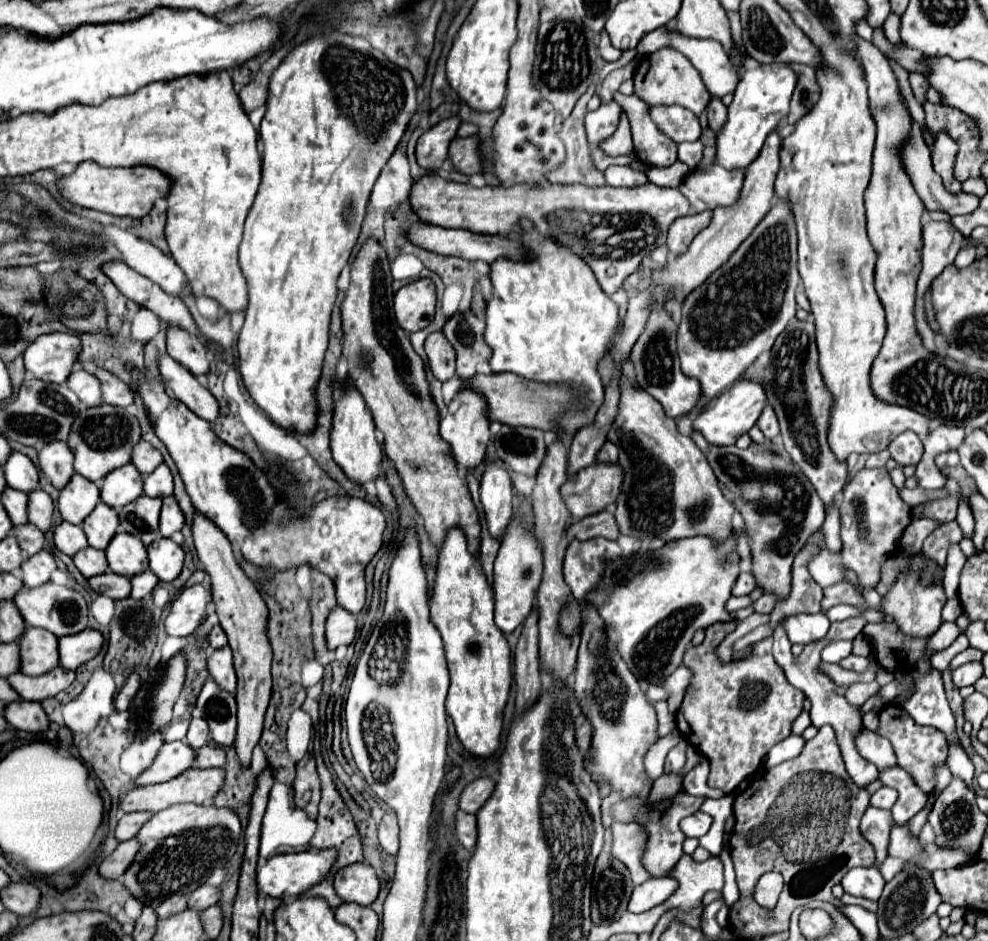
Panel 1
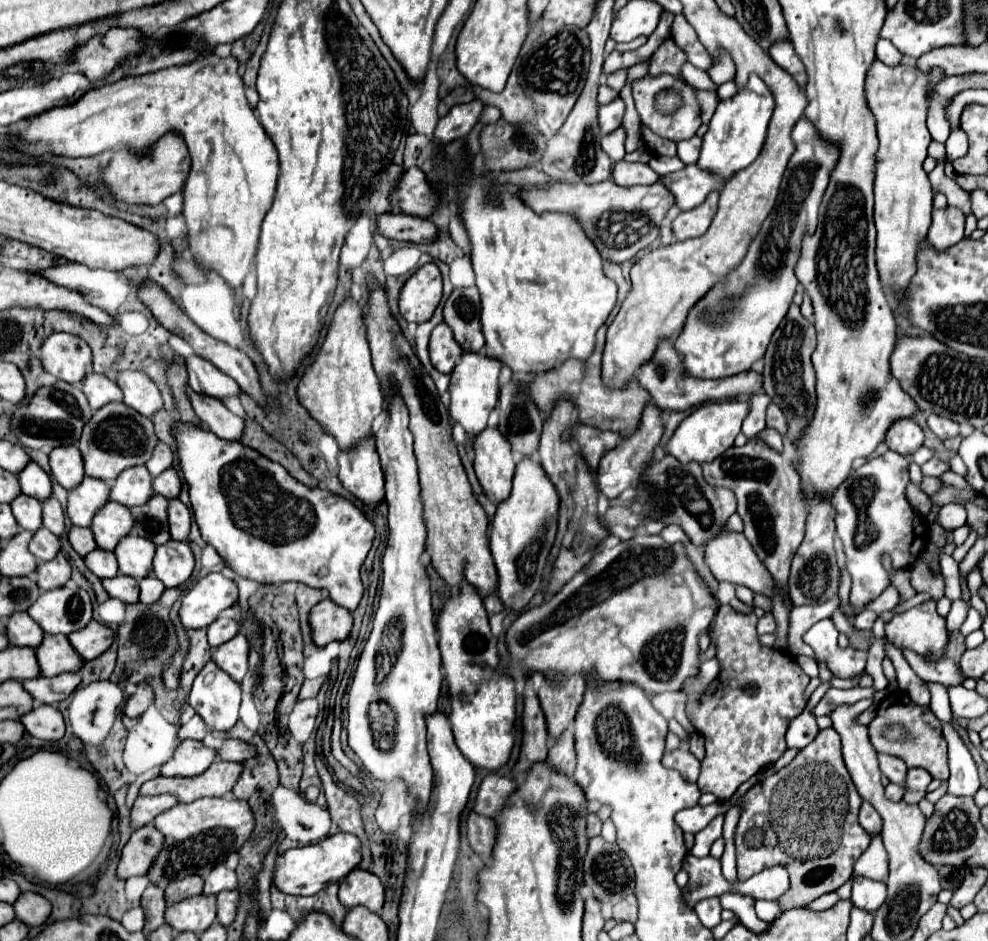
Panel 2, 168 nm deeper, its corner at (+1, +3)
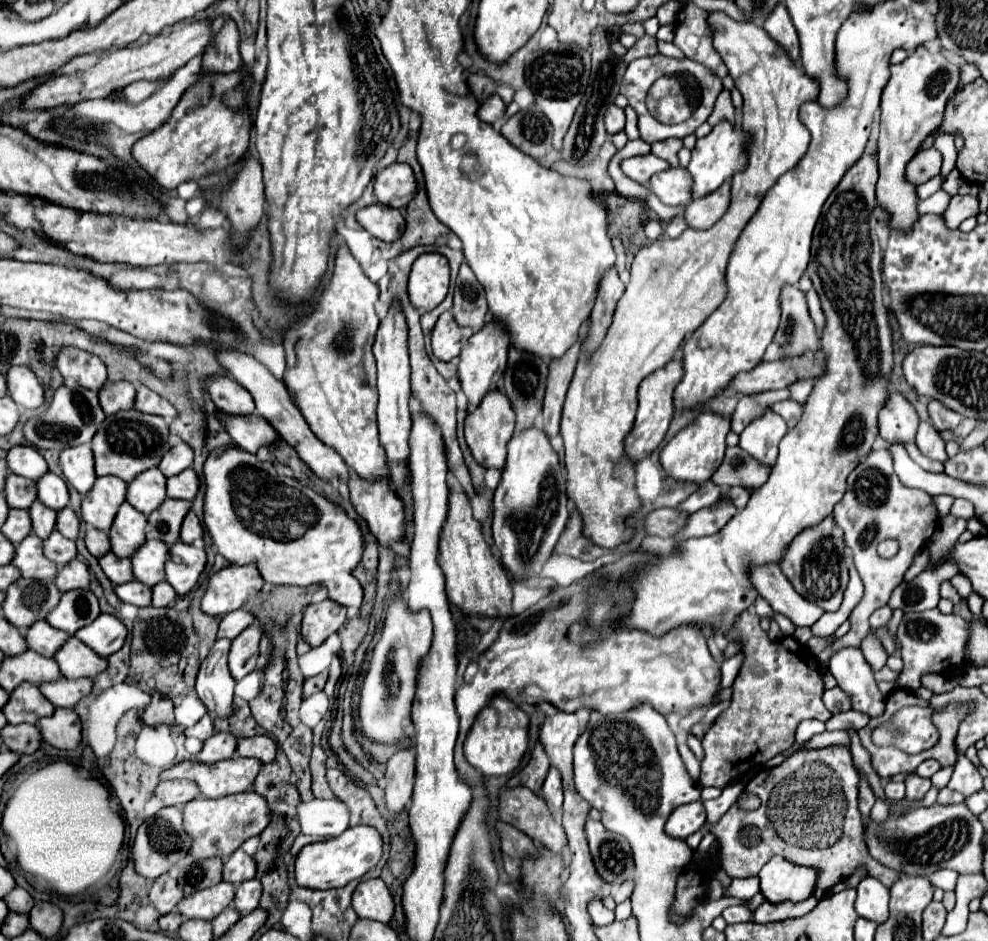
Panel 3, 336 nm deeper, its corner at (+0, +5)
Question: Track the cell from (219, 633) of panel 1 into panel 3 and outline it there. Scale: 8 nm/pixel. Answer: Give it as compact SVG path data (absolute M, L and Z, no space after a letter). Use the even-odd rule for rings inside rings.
M232 611L228 615L222 617L220 621L220 629L218 629L218 637L226 637L226 639L236 639L246 627L250 627L254 623L254 615L248 611Z

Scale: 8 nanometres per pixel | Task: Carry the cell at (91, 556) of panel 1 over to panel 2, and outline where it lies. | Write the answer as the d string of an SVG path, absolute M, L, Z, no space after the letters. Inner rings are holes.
M95 549L91 551L89 555L83 557L85 559L85 565L87 569L97 575L99 579L107 579L107 577L115 577L117 575L117 559L115 559L115 553L113 551L101 551L101 549Z

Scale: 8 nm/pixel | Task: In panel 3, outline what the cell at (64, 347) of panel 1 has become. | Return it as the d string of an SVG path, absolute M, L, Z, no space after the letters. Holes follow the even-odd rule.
M76 347L60 349L56 367L62 373L62 377L72 377L78 385L86 389L98 391L108 381L106 365L96 355L84 353L82 349L76 349Z

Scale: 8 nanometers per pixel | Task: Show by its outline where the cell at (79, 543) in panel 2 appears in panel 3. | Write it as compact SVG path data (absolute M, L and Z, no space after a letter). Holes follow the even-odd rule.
M88 527L86 531L86 547L94 557L104 557L106 553L110 553L110 537L106 531Z

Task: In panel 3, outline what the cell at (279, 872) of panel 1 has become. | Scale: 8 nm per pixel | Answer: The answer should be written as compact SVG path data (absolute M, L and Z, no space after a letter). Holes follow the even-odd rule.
M356 825L348 827L342 835L318 843L306 845L296 857L296 881L302 887L310 889L334 889L344 887L346 883L364 877L370 869L374 869L382 857L382 835L374 827Z

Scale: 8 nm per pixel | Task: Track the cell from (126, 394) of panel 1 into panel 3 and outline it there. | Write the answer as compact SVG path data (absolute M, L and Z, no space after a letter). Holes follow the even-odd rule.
M136 385L136 403L134 407L142 413L150 413L150 415L160 415L160 417L168 417L168 419L174 419L178 417L178 411L162 397L158 397L158 393L150 391L148 387L144 385Z

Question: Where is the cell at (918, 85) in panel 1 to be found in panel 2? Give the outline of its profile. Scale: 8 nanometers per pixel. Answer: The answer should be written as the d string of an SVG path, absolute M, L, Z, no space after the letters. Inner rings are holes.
M931 95L929 97L929 109L927 109L927 127L931 131L931 137L935 141L941 141L945 143L951 129L949 129L949 123L945 119L945 113L943 113L943 105Z

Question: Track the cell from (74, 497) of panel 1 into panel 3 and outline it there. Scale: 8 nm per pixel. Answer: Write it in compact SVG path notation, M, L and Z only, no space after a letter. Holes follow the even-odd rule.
M98 477L94 489L82 501L82 521L100 531L108 531L114 513L118 513L120 505L126 501L126 487L128 483L118 477Z

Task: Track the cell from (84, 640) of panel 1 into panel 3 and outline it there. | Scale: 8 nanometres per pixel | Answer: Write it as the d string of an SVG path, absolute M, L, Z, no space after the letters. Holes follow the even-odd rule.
M102 613L94 623L78 629L78 633L74 635L82 643L86 643L92 651L96 651L100 657L110 657L112 653L122 649L128 637L128 629L118 617L110 613Z

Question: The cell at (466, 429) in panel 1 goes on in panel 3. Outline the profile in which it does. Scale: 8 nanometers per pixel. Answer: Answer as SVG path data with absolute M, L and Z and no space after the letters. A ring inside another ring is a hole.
M488 321L462 347L462 353L458 357L460 359L458 375L460 375L462 391L466 393L466 397L470 401L470 407L478 405L482 401L482 397L496 387L496 383L498 383L498 379L506 367L508 345L510 345L510 337L506 337L506 333L502 333L502 329L498 329L498 325L494 325L494 321Z

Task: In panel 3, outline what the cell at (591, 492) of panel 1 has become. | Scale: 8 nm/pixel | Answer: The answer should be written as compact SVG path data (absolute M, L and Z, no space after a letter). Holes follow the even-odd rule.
M672 361L668 363L664 369L658 369L654 371L650 377L646 377L642 383L640 383L640 389L638 389L638 413L636 413L636 425L632 429L632 433L626 437L626 453L634 459L634 461L642 461L648 453L652 453L660 441L664 439L666 431L668 431L668 425L672 421L672 415L674 415L674 405L672 405L672 393L676 389L676 385L680 383L682 379L682 373L684 373L684 365L682 361Z

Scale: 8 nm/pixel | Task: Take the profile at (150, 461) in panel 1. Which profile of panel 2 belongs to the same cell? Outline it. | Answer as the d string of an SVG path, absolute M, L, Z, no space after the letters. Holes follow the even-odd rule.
M157 443L155 451L153 451L151 459L149 459L149 463L145 463L145 465L147 465L149 473L153 477L157 477L159 473L163 473L165 469L169 469L173 465L173 451L165 443Z

